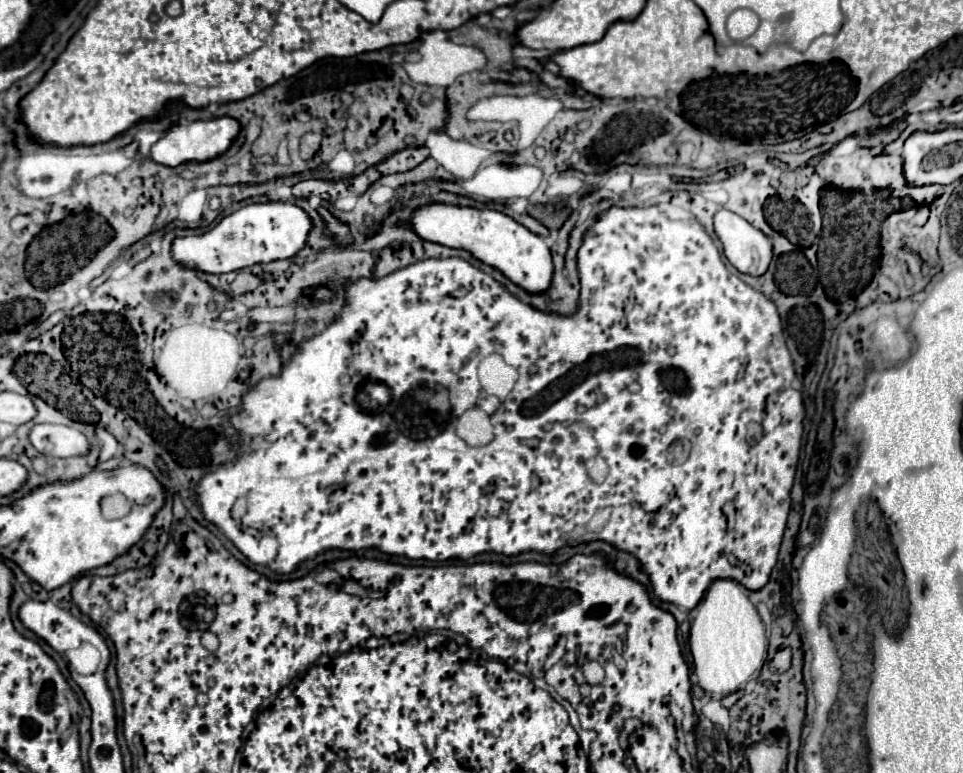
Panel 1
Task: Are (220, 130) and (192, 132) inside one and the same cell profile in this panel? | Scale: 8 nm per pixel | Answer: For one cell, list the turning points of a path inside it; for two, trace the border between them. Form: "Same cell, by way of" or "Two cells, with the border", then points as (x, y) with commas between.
Same cell, by way of (209, 140)

